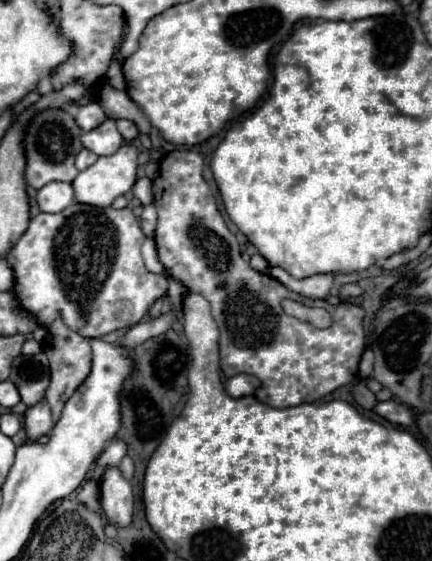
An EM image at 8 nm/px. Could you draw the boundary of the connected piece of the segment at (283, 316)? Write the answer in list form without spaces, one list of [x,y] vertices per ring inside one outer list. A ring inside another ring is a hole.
[[[173,151],[161,161],[159,175],[153,181],[153,193],[155,193],[153,203],[159,213],[155,243],[157,243],[159,261],[171,273],[171,277],[181,281],[189,291],[203,295],[211,303],[213,319],[221,331],[219,337],[221,369],[225,377],[247,373],[247,375],[255,375],[259,381],[277,381],[277,383],[261,383],[261,387],[257,389],[257,399],[261,399],[271,407],[293,407],[301,403],[313,403],[325,397],[327,393],[335,391],[337,387],[351,383],[357,377],[357,365],[365,349],[365,331],[363,331],[365,309],[361,305],[347,301],[339,305],[331,305],[323,299],[317,301],[305,299],[285,289],[271,275],[253,271],[247,265],[247,261],[241,257],[239,243],[235,235],[227,229],[219,209],[215,207],[215,197],[201,173],[203,173],[203,157],[197,151]],[[219,283],[225,283],[225,287],[219,289]],[[283,299],[295,299],[299,303],[325,307],[333,317],[333,325],[327,329],[317,329],[311,323],[287,315],[281,307]]]

